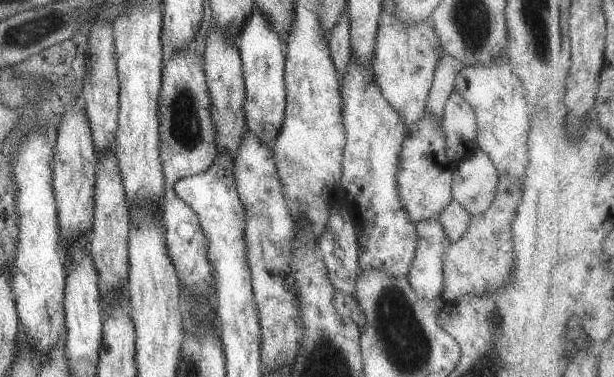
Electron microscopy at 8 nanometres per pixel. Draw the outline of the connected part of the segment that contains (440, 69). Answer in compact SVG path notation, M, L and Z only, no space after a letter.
M441 54L439 63L433 72L433 81L428 91L424 108L436 119L441 118L445 100L452 90L454 90L454 79L460 67L462 65L454 57Z

